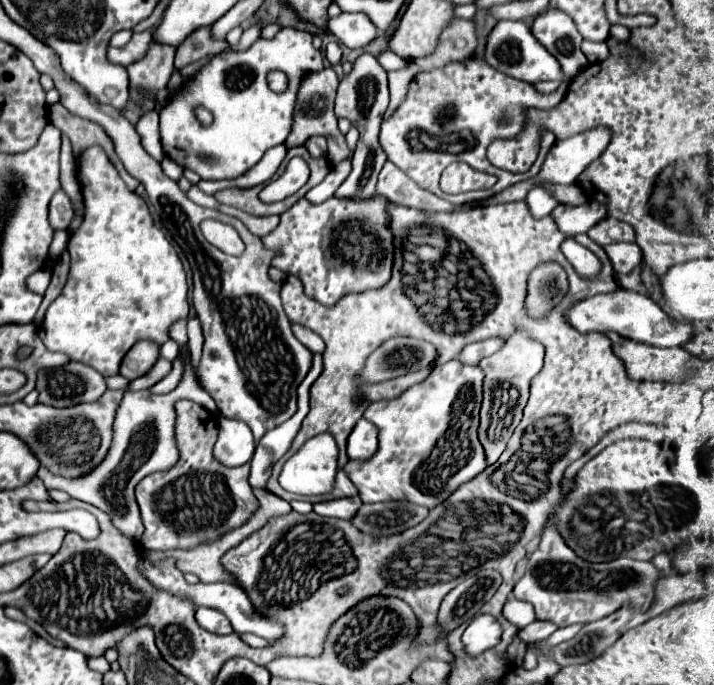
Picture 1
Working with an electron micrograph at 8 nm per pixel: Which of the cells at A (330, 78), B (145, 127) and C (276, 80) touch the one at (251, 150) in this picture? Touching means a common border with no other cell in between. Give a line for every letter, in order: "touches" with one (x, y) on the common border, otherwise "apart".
A: touches (296, 100)
B: touches (160, 135)
C: touches (268, 83)

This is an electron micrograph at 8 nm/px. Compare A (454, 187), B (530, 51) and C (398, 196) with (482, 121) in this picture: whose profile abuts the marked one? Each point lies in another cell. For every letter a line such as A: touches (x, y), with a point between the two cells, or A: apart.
A: touches (461, 192)
B: touches (505, 73)
C: touches (419, 185)

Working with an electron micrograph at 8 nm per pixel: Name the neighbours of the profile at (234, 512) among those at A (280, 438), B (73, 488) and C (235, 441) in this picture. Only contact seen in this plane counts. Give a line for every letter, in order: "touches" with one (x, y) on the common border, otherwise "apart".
A: touches (248, 476)
B: touches (174, 465)
C: touches (214, 447)

